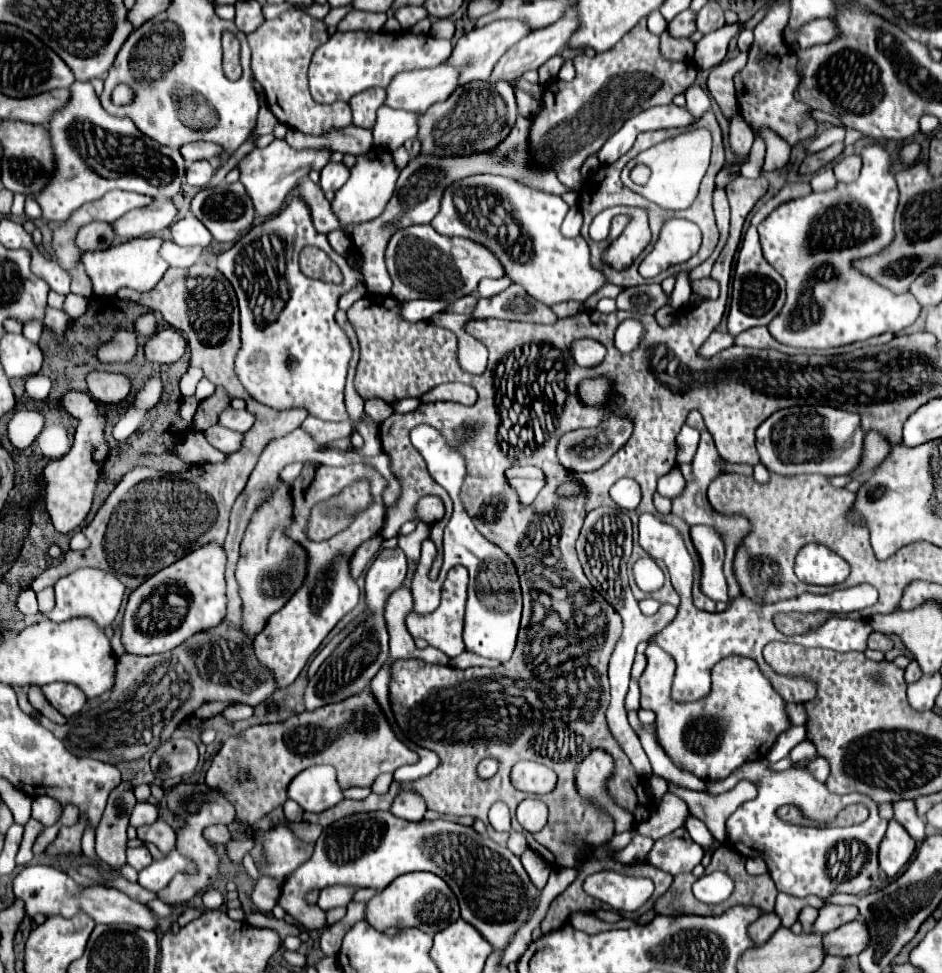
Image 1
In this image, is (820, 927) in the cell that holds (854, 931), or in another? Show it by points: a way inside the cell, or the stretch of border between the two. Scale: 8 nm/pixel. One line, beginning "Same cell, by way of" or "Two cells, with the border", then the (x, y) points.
Two cells, with the border (822, 935), (832, 932), (860, 917)

